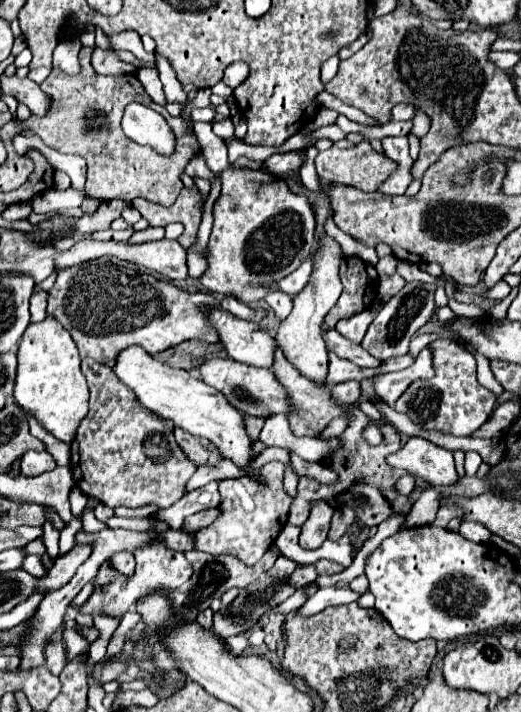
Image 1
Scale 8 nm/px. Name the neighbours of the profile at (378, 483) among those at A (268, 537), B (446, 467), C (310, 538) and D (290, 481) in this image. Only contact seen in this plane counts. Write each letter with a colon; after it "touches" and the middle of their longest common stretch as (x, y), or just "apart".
A: touches (288, 510)
B: touches (392, 453)
C: touches (315, 501)
D: touches (296, 488)

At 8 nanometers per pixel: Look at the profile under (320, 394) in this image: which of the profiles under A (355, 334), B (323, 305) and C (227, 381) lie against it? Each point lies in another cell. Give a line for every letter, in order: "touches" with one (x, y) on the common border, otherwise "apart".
A: apart
B: touches (297, 370)
C: touches (281, 387)

